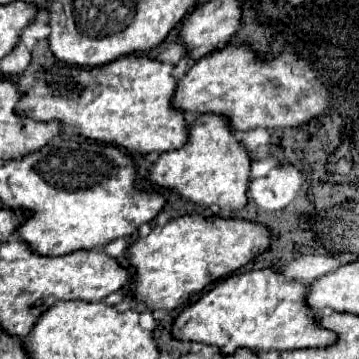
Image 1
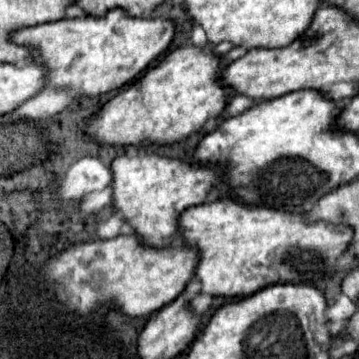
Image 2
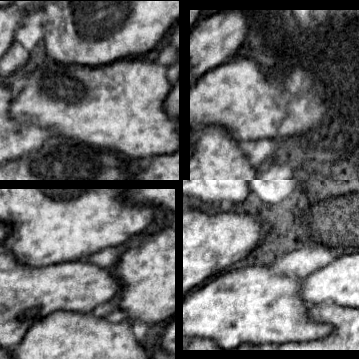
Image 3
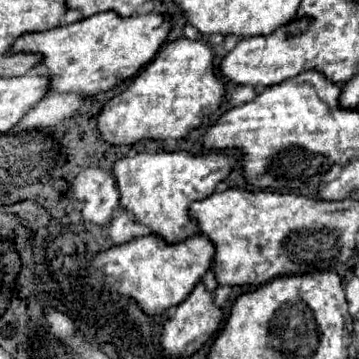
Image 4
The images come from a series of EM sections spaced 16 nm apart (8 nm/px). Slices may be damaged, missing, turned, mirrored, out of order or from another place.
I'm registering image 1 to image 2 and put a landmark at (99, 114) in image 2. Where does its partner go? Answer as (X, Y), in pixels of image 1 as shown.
(253, 253)

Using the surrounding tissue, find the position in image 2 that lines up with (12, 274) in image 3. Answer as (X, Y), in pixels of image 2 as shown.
(332, 78)

